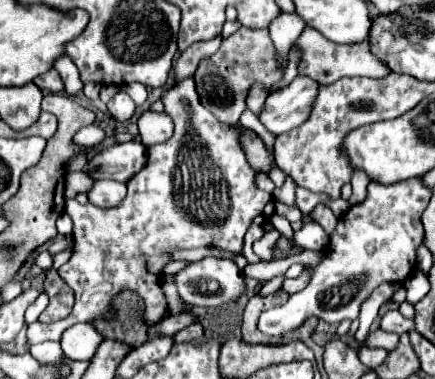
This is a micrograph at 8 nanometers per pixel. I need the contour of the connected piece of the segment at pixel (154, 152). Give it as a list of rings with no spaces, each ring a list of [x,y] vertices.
[[[186,78],[176,86],[168,88],[162,96],[164,112],[174,120],[174,136],[162,144],[148,148],[146,166],[128,182],[126,198],[114,208],[98,208],[94,204],[80,204],[74,198],[66,200],[66,214],[74,220],[74,254],[72,258],[60,266],[58,274],[66,280],[66,284],[74,290],[75,303],[66,320],[58,320],[52,324],[34,322],[28,326],[28,346],[60,340],[64,330],[90,320],[96,314],[102,314],[112,296],[122,292],[124,288],[134,290],[146,302],[148,324],[156,324],[166,312],[166,298],[160,290],[160,276],[164,264],[170,260],[170,248],[200,248],[200,246],[218,246],[230,250],[234,254],[242,254],[242,238],[254,218],[262,218],[264,210],[274,212],[274,198],[256,188],[254,170],[250,170],[242,148],[238,146],[238,134],[230,130],[226,124],[218,122],[202,104],[194,90],[194,80]]]

